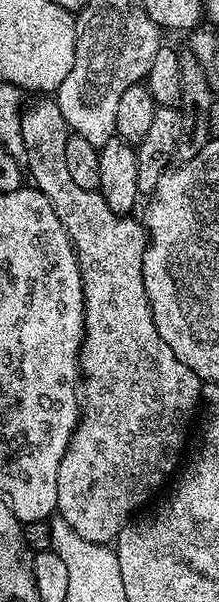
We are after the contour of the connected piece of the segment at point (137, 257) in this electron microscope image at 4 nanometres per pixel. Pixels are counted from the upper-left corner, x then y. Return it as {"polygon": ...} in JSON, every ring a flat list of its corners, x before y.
{"polygon":[[56,101,37,102,30,110,28,107,21,115,21,131,25,149,23,162,28,177,30,174,36,190,51,200,55,216,59,216,69,239,73,241,85,297,79,417,67,452,59,464,56,513,67,520,67,524,71,524,83,540,109,544,116,539,122,525,142,509,140,506,165,481,168,483,174,477,186,449,185,425,192,420,193,413,194,418,198,413,203,382,195,372,191,372,191,368,187,368,187,364,177,359,171,348,167,348,167,340,163,340,163,336,159,336,159,328,155,328,155,316,143,284,143,256,149,242,144,225,138,219,136,222,136,217,111,212,100,190,79,188,71,177,63,156,63,148,71,131]]}

